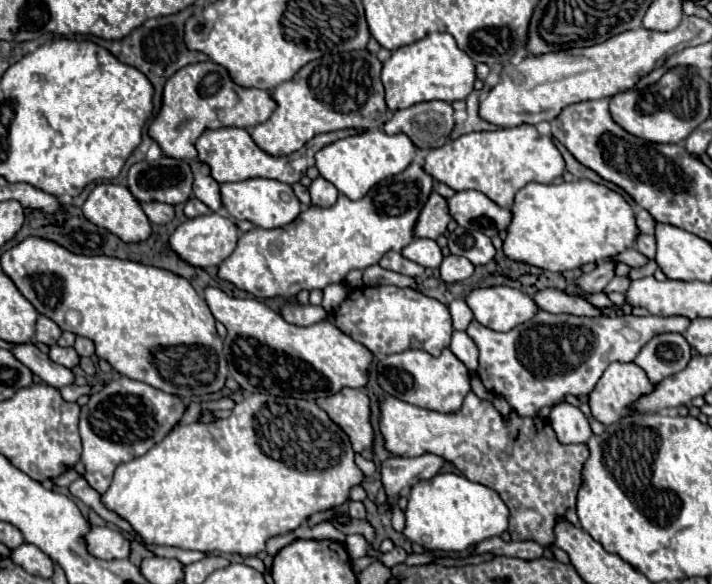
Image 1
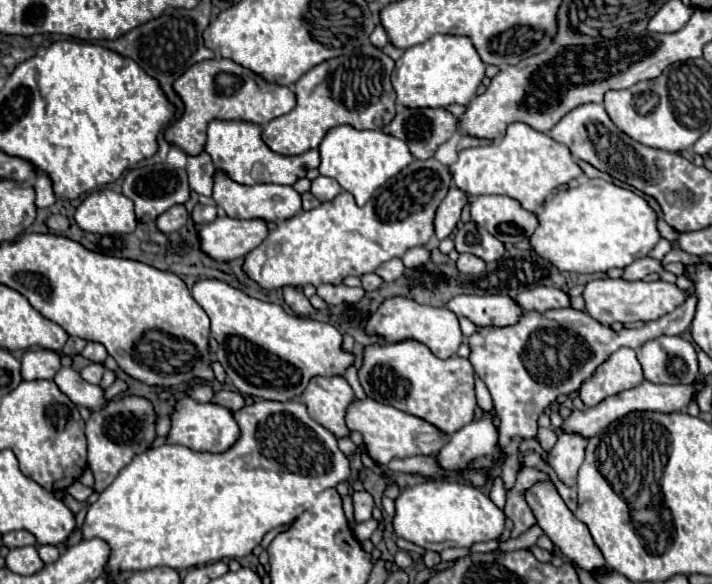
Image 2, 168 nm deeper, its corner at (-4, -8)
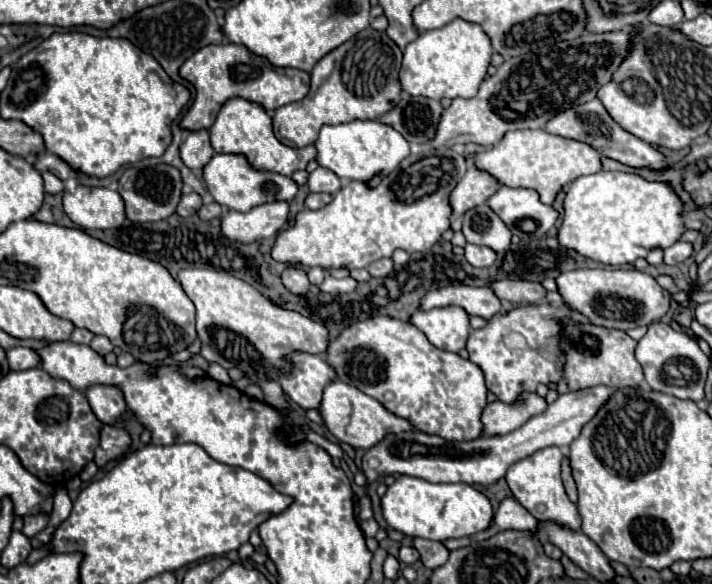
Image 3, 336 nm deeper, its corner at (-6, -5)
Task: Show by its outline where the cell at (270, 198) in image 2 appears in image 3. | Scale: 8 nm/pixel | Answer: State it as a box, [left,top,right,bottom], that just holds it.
[202,154,298,212]

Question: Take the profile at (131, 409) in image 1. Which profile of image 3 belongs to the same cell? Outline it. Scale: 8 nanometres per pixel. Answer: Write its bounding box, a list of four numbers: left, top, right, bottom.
[96,424,132,466]

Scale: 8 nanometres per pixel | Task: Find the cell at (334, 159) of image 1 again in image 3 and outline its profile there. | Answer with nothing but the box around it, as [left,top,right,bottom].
[316,120,410,186]

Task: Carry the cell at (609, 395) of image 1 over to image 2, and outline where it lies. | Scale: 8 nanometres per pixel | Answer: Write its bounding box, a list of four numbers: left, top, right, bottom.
[578,347,644,405]

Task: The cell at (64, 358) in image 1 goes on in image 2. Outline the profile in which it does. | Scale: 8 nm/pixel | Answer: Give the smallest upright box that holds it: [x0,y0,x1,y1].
[20,349,60,381]

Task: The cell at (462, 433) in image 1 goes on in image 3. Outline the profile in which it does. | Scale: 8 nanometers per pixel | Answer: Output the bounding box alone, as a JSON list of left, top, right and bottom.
[320,380,416,450]

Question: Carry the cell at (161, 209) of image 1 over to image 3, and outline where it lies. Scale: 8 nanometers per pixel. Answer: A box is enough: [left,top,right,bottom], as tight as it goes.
[176,192,202,216]

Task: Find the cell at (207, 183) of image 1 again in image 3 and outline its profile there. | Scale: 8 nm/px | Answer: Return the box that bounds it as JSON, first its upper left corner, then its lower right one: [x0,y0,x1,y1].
[180,130,214,174]

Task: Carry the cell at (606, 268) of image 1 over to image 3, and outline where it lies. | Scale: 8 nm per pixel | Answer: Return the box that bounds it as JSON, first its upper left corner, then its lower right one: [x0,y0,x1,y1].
[664,242,692,264]

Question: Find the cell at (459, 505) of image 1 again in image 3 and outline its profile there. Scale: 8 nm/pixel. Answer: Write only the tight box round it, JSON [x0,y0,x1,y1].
[382,476,494,540]

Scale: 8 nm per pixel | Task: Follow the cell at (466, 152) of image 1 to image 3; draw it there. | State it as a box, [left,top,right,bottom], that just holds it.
[472,130,600,204]

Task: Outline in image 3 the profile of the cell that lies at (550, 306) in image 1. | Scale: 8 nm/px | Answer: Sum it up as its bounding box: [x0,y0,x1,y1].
[492,280,546,304]

